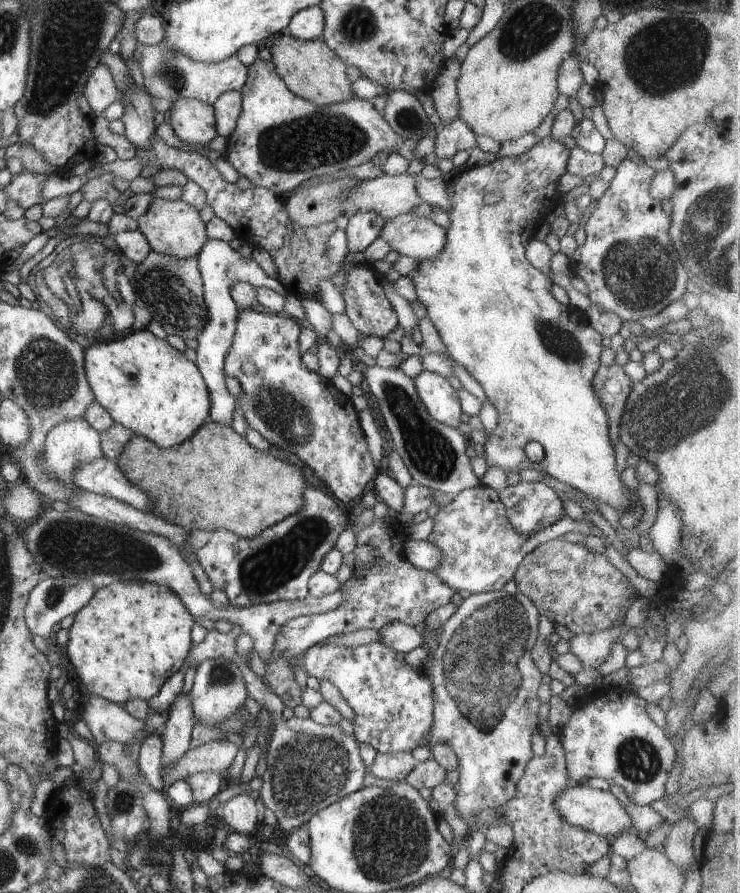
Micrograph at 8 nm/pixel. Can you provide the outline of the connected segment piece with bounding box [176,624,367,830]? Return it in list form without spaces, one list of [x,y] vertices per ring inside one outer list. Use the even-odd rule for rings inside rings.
[[[238,624],[233,625],[233,628],[228,633],[221,633],[215,628],[209,630],[205,639],[191,647],[190,651],[190,668],[184,675],[184,686],[182,686],[182,692],[176,696],[176,700],[182,696],[182,694],[188,694],[192,689],[194,683],[194,676],[197,670],[197,666],[208,659],[224,659],[232,660],[240,668],[242,672],[242,678],[246,682],[246,694],[248,697],[253,698],[260,708],[264,708],[272,714],[272,718],[275,720],[275,728],[272,737],[269,741],[267,753],[267,770],[260,776],[262,778],[262,788],[260,788],[257,796],[262,798],[266,808],[270,808],[274,812],[274,816],[277,818],[278,828],[284,830],[292,830],[293,828],[299,829],[308,825],[311,816],[314,816],[315,812],[322,810],[324,807],[338,802],[340,798],[348,796],[353,792],[362,790],[364,788],[364,774],[366,774],[366,766],[360,758],[360,743],[356,740],[354,735],[349,736],[342,730],[340,725],[326,725],[316,724],[310,717],[302,719],[294,715],[289,720],[281,718],[282,710],[285,706],[282,704],[282,700],[276,696],[265,684],[259,675],[254,673],[246,662],[240,660],[238,656],[238,650],[236,650],[236,639],[243,630]]]

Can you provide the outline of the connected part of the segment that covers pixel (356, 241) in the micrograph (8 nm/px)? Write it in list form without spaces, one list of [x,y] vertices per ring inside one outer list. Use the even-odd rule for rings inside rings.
[[[353,211],[345,228],[349,252],[363,252],[380,236],[386,219],[374,212]]]

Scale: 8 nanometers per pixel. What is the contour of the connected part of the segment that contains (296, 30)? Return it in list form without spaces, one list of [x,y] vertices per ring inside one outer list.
[[[314,5],[294,14],[285,32],[298,40],[316,40],[322,39],[324,28],[323,10],[320,5]]]

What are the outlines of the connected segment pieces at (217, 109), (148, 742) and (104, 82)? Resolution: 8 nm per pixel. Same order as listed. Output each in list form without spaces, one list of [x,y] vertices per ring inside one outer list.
[[[228,90],[212,104],[215,114],[214,128],[220,136],[227,138],[231,132],[234,132],[236,120],[240,116],[242,99],[241,91]]]
[[[149,734],[142,740],[140,752],[138,752],[138,766],[146,781],[154,790],[163,791],[165,786],[160,776],[162,766],[163,744],[160,734]]]
[[[100,64],[96,66],[86,82],[83,95],[92,111],[96,115],[103,115],[104,110],[120,95],[110,69]]]

